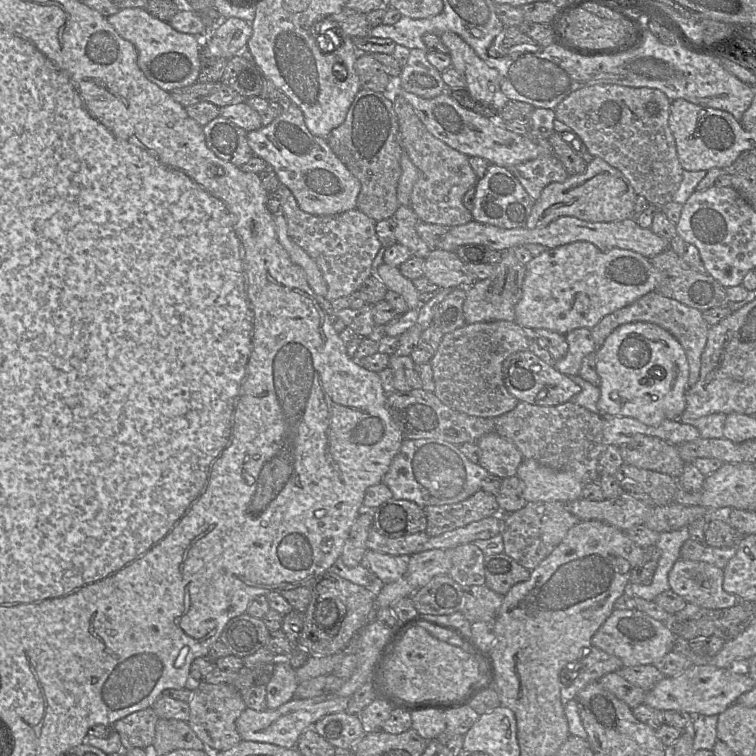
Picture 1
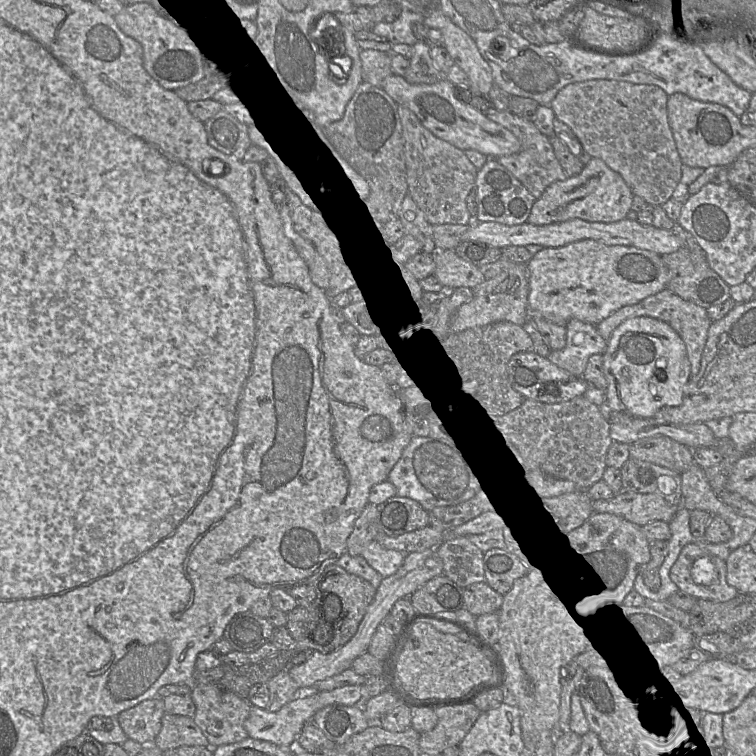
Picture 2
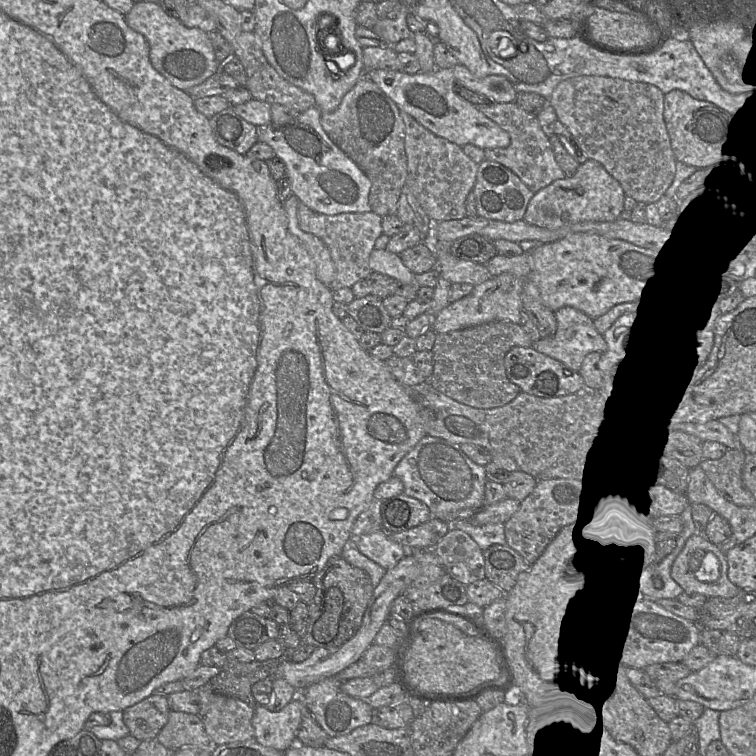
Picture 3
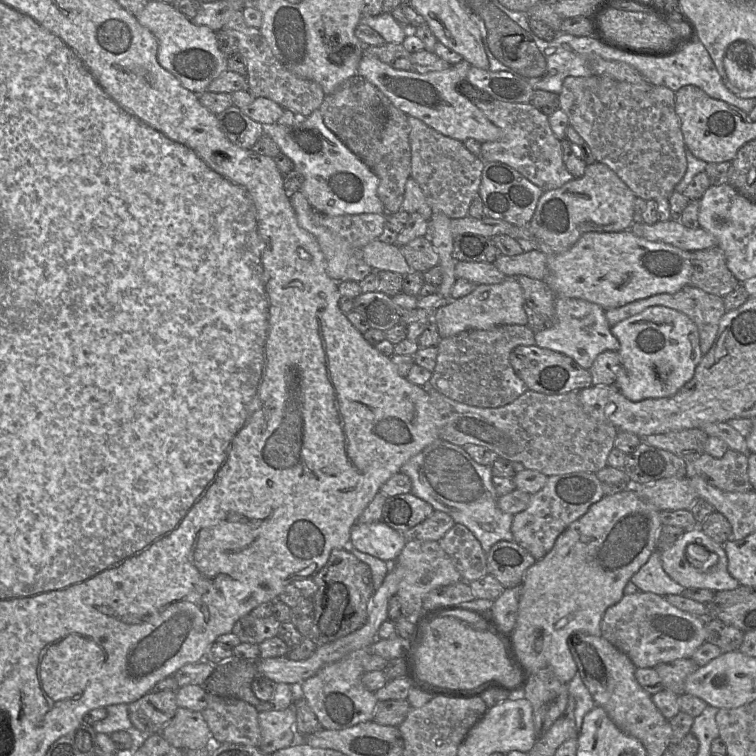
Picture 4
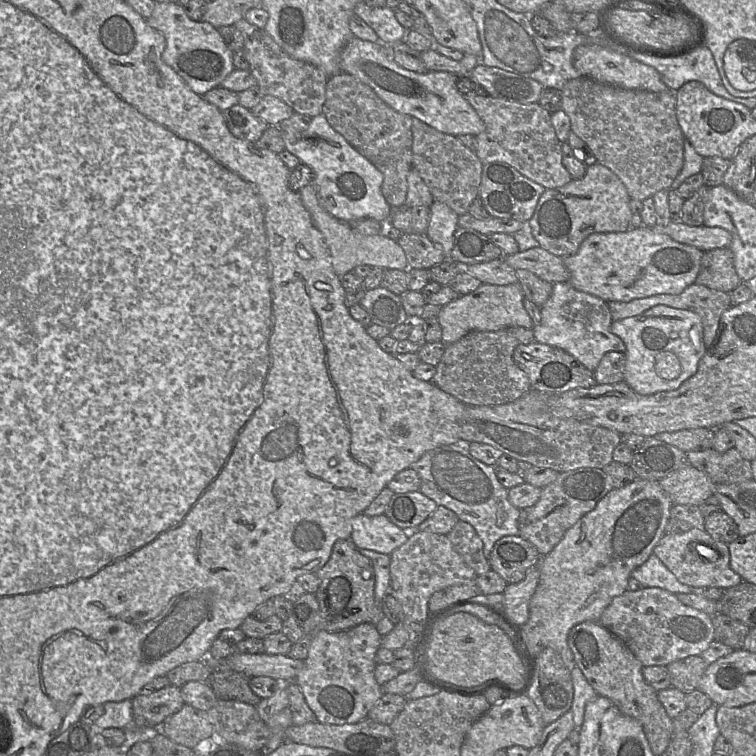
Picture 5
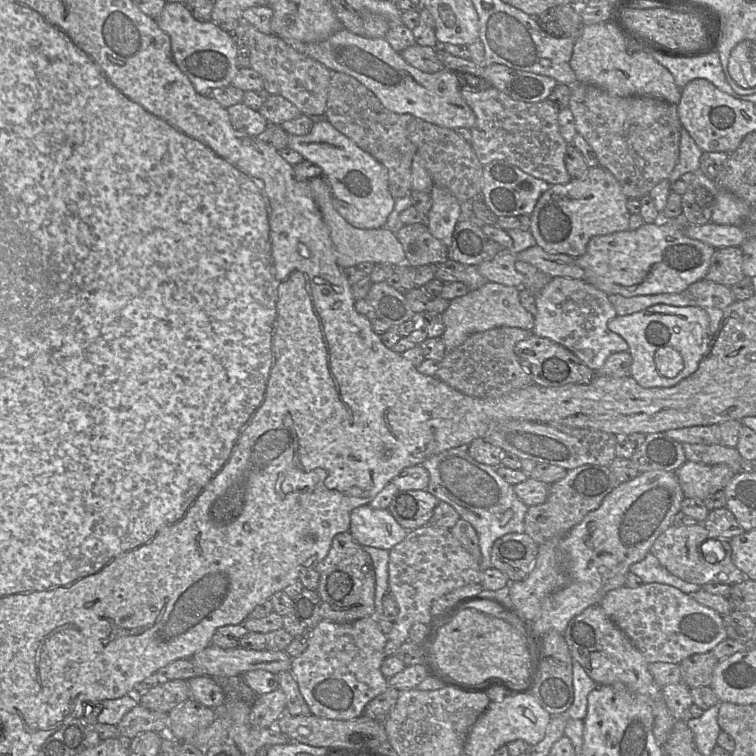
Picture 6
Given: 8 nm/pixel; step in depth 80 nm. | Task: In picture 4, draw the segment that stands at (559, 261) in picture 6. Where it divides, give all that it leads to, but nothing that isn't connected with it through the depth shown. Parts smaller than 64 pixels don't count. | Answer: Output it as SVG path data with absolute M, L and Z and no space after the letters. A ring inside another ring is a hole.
M540 250L523 252L515 256L501 255L494 265L506 277L527 276L536 280L544 280L547 276L548 254Z

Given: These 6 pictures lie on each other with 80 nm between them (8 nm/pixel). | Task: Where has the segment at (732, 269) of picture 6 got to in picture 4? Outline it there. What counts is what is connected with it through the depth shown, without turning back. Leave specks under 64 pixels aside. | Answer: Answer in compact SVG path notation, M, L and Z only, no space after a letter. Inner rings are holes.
M718 246L691 252L690 261L690 286L723 298L741 285L728 269L725 254Z

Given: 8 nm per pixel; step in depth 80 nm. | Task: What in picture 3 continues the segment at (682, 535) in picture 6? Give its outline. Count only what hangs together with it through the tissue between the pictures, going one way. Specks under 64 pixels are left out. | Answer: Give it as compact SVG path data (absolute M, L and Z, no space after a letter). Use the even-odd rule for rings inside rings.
M695 533L685 542L683 549L668 569L668 575L686 592L698 593L706 598L730 598L740 589L728 578L728 564L719 546L710 542L703 533Z

